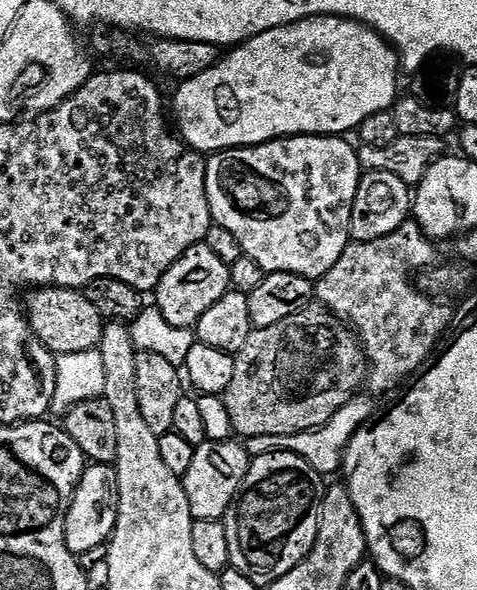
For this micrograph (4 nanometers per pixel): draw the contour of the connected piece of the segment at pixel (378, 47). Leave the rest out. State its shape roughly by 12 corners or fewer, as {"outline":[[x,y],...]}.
{"outline":[[346,16],[240,41],[176,85],[202,154],[341,136],[399,99]]}

